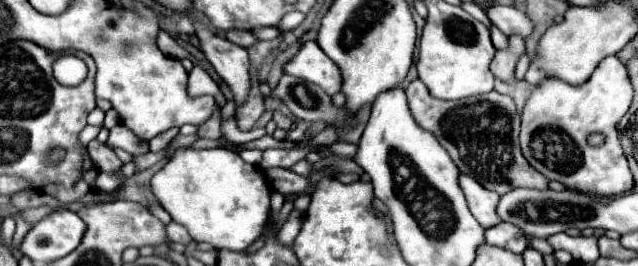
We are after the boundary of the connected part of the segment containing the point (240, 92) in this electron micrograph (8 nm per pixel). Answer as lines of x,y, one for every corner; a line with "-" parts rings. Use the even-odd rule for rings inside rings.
196,23
196,33
200,39
200,49
214,67
214,71
222,77
222,81
230,87
234,95
236,107
244,105
250,91
250,59
248,51
232,41
216,35
208,25

